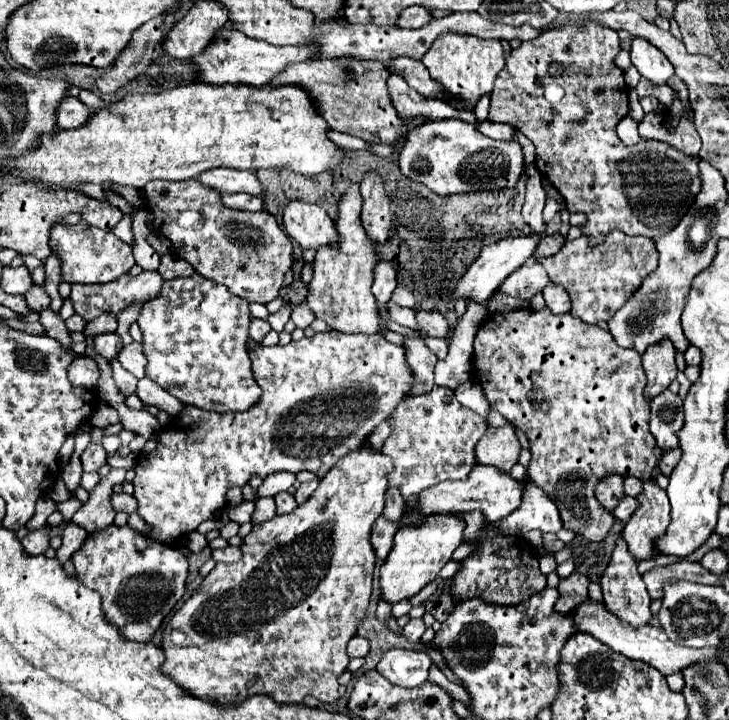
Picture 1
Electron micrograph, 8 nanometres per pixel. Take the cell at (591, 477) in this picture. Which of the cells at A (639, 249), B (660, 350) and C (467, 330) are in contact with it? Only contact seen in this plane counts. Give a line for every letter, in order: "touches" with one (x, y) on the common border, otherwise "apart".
A: touches (582, 319)
B: touches (646, 379)
C: touches (473, 343)

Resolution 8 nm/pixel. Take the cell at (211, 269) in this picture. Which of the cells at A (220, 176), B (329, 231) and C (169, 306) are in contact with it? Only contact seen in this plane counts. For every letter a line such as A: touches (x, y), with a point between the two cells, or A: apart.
A: touches (208, 186)
B: touches (285, 231)
C: touches (224, 286)

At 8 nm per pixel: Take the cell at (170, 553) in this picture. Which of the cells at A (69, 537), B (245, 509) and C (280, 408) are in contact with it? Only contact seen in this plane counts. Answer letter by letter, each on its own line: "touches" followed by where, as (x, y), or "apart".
A: touches (79, 548)
B: apart
C: touches (160, 541)

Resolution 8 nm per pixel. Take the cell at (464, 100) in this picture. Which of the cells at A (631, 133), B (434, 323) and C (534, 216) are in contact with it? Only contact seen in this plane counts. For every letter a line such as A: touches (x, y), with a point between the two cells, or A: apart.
A: apart
B: apart
C: apart

